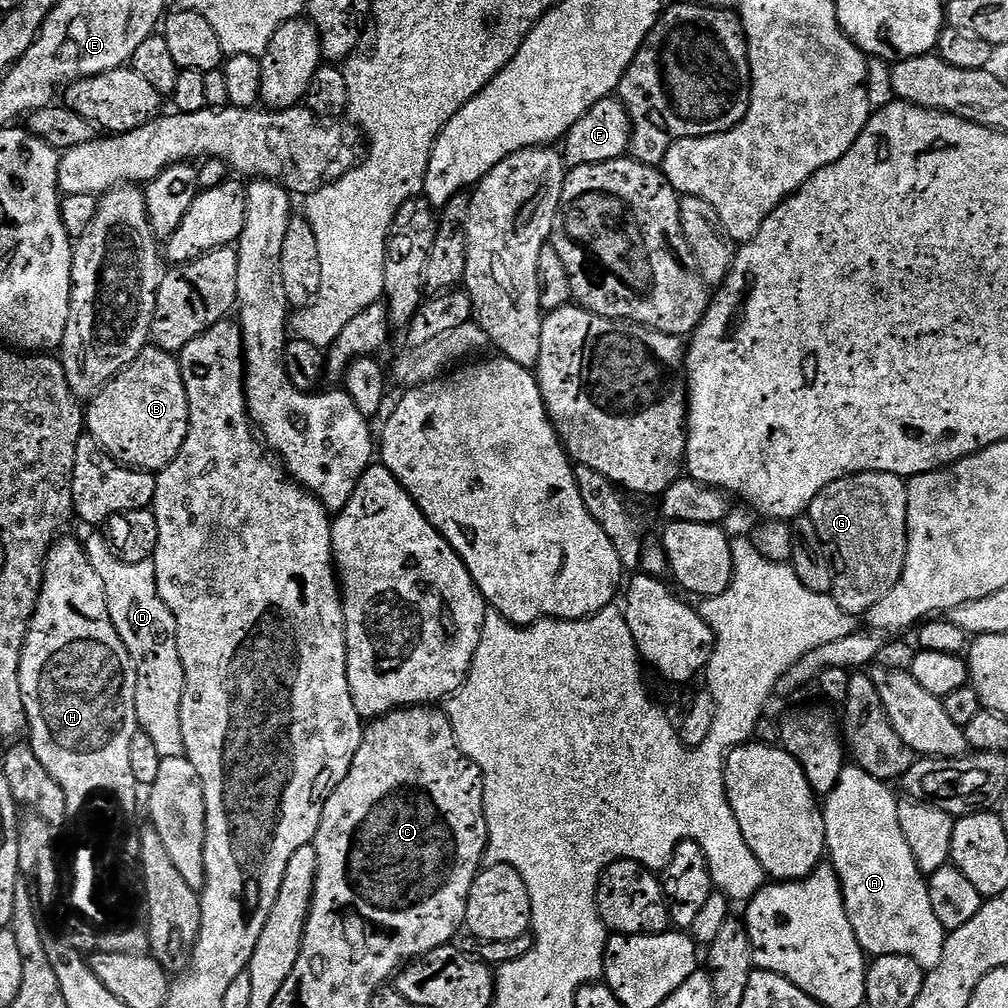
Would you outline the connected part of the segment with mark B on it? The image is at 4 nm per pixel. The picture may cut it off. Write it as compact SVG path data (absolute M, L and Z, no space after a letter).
M147 346L128 366L120 371L96 396L93 396L86 404L86 432L92 436L104 447L105 452L109 452L111 456L118 461L119 464L126 464L130 468L139 468L142 472L150 472L158 474L166 466L170 466L170 462L174 462L174 458L178 458L178 450L182 450L182 442L186 442L186 434L188 433L188 423L190 422L190 410L188 409L188 399L186 398L186 386L182 382L182 370L180 369L179 359L171 352L163 352L161 348L155 346Z

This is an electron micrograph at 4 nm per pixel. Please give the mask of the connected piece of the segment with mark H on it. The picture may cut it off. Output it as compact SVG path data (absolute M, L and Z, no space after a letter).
M57 539L48 551L42 590L22 650L22 666L20 667L22 702L26 702L27 731L30 736L32 732L30 743L34 754L38 754L38 762L42 762L42 766L46 766L46 770L50 770L50 778L54 778L54 782L58 782L62 786L66 800L76 800L76 804L81 804L80 796L84 796L84 792L88 792L88 788L116 788L116 792L120 792L120 796L132 796L132 782L135 778L134 770L130 770L130 738L134 738L134 734L138 731L136 722L136 664L126 650L126 646L110 618L110 610L106 602L106 586L102 586L102 578L98 578L98 570L94 570L94 566L90 566L90 558L86 554L83 543L79 539L77 541L64 539Z

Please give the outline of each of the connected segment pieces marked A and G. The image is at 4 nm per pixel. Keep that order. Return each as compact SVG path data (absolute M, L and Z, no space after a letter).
M855 766L844 767L838 778L838 786L827 793L822 804L828 843L826 856L840 880L844 909L850 918L850 926L854 926L856 940L865 953L872 958L902 954L906 958L914 958L914 962L918 962L918 966L929 973L942 958L946 933L930 906L930 890L925 873L914 862L910 846L906 846L906 834L902 834L902 822L898 822L898 796L888 788L891 787L885 781L866 774L866 770Z
M859 472L853 476L842 478L838 482L830 482L830 486L826 486L826 490L822 490L822 494L818 494L818 498L814 498L814 502L808 507L806 514L814 522L814 530L818 530L818 538L822 538L824 547L828 550L828 558L832 561L831 596L836 599L838 606L842 606L842 610L849 616L863 617L870 610L870 606L882 602L882 598L886 598L886 594L890 594L890 590L894 590L898 578L902 578L902 570L906 562L906 550L908 549L908 485L905 477L886 474L885 472Z

